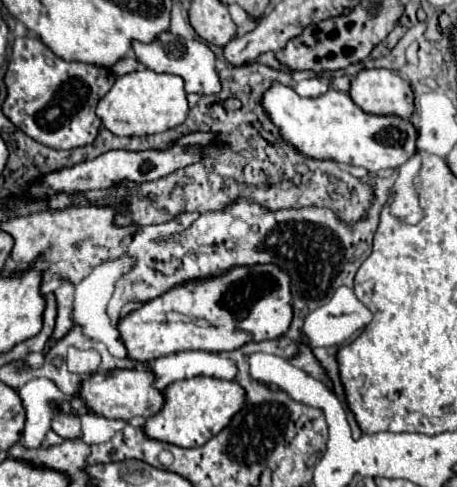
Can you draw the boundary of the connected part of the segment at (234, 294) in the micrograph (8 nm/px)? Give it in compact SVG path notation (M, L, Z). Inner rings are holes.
M275 264L233 268L227 274L217 278L189 282L185 286L175 286L167 294L145 302L139 310L131 312L127 318L121 318L117 324L119 336L127 346L127 358L135 362L149 362L161 356L169 356L181 350L205 350L205 352L225 352L241 348L245 342L255 340L277 340L281 338L293 318L291 310L291 292L289 292L289 274L277 268Z

